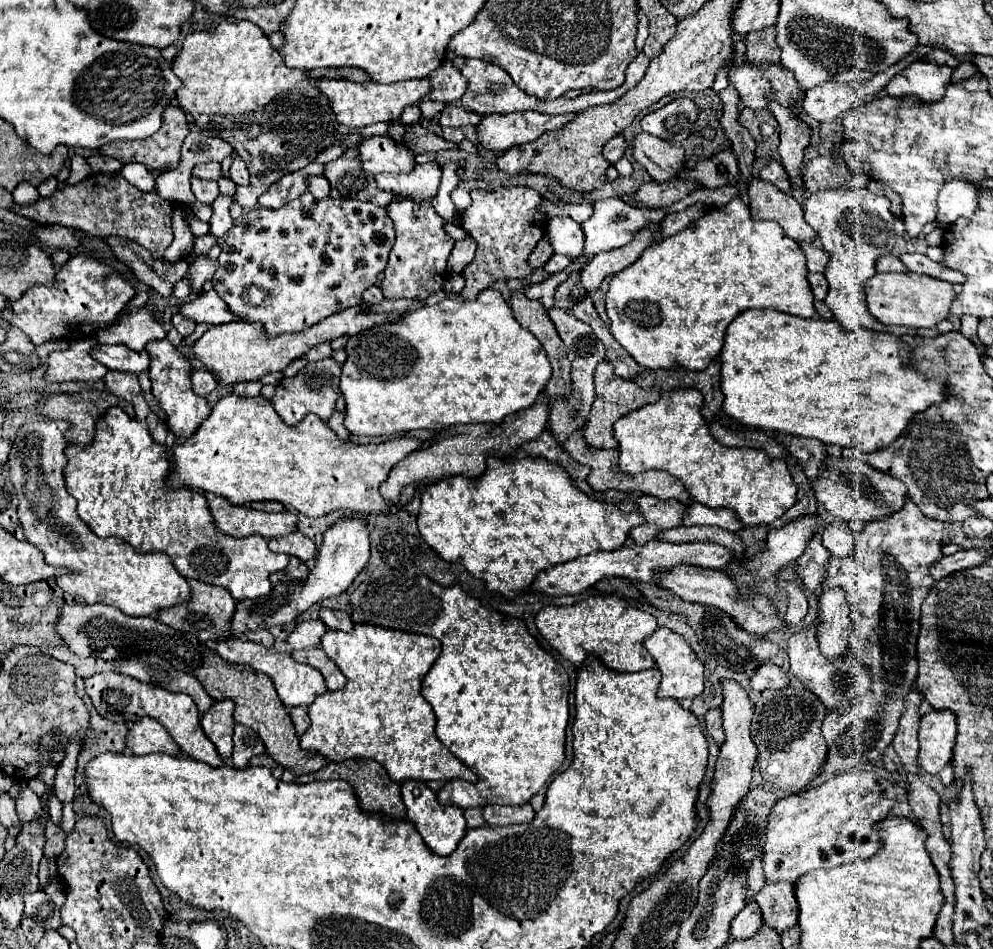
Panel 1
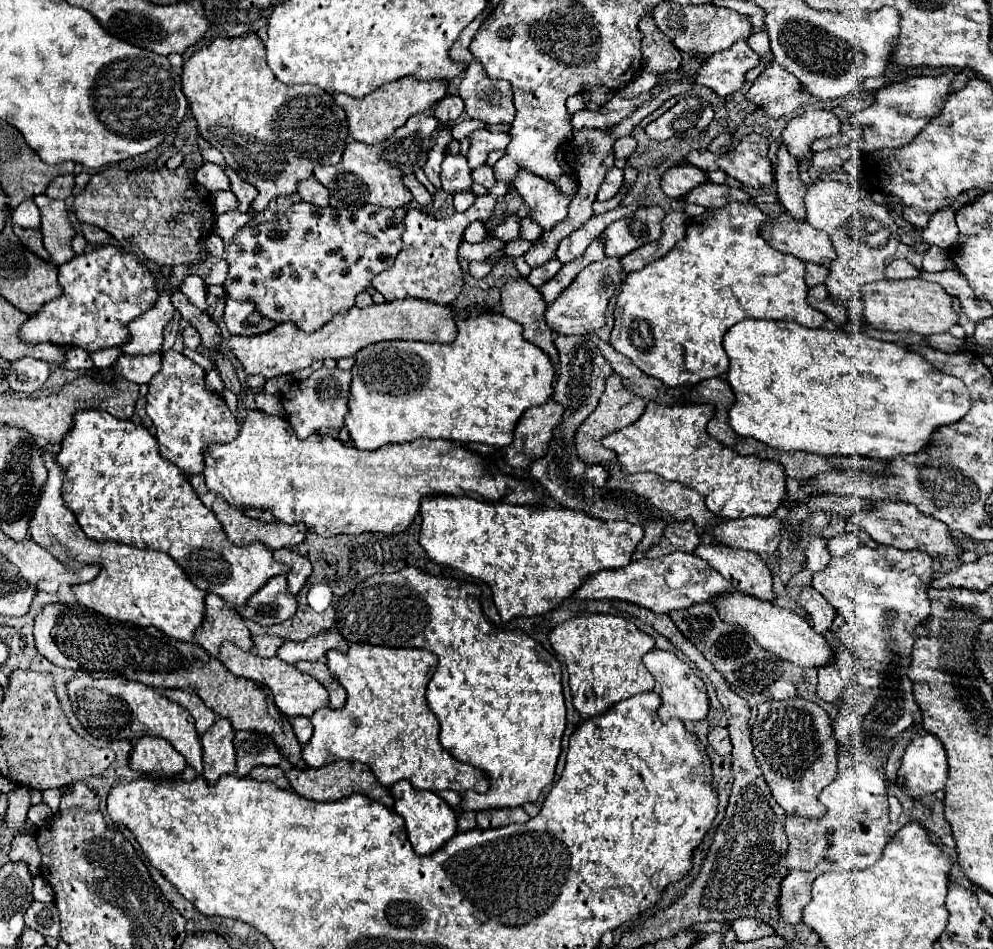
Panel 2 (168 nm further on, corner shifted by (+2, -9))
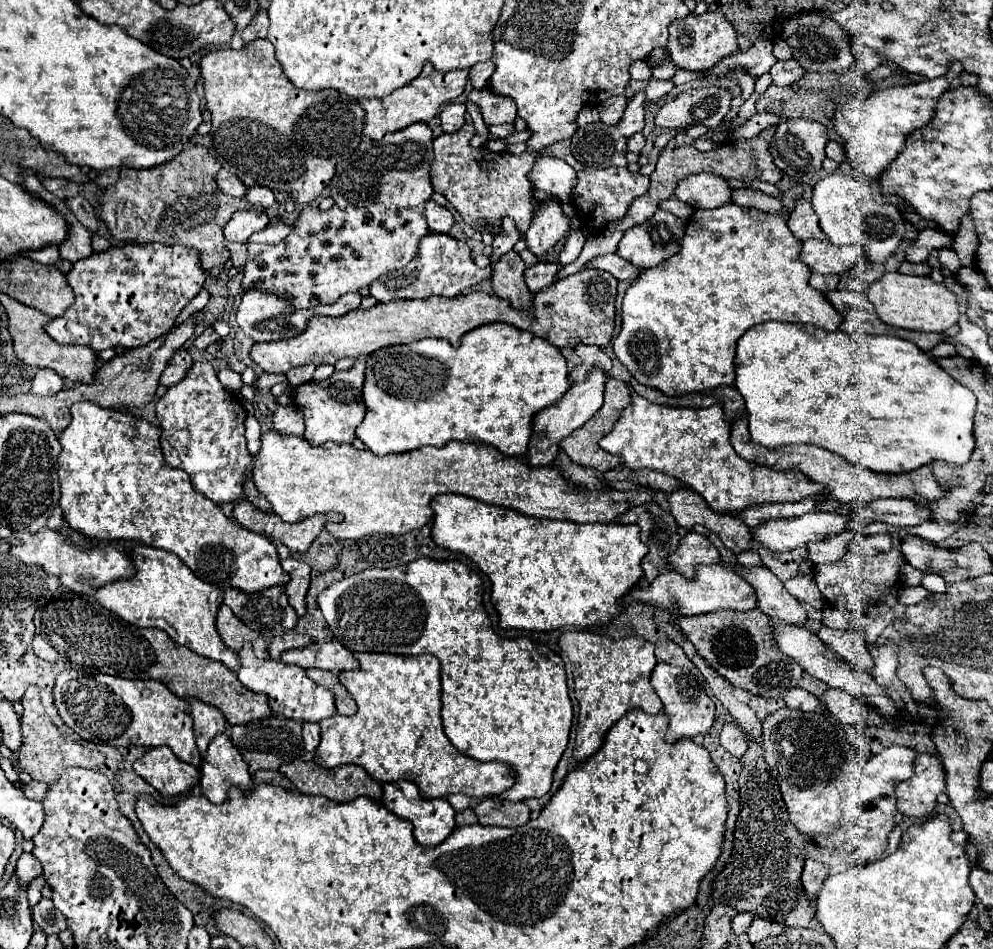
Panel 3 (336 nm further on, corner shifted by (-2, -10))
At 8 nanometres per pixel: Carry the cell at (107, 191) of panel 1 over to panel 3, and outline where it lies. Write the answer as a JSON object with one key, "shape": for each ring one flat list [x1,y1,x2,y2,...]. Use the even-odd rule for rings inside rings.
{"shape":[[193,145,179,153,173,161,157,165,153,169,121,169,115,185,109,185,99,195,99,219,107,225,109,233,117,241,125,243,153,243,159,241,163,245,187,245,199,251,199,259,205,271,229,261,229,251,225,247,223,227,231,219,231,215,239,209,259,209,247,207,243,199,225,195,215,187,215,171,219,171,219,163,209,155,207,147]]}

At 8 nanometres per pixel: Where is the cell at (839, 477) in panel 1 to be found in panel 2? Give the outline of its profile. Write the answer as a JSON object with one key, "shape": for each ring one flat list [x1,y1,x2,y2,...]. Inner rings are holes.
{"shape":[[873,502,873,508,853,516,853,522,857,526,865,528,865,532,873,540,877,540,879,544,895,546,895,548,901,548,901,550,915,550,915,548,925,550,933,558,933,564,935,564,933,572,949,574,963,564,959,560,963,548,951,538,949,528,943,526,943,522,921,514,915,506,909,506,909,504,903,504,903,502]]}

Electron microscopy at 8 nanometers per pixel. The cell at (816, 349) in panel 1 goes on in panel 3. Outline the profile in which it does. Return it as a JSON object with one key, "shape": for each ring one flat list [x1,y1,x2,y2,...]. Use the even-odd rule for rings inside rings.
{"shape":[[767,321,761,325,753,325,747,333,741,335,737,341,737,355,735,355,735,387,745,399,747,407,747,419,749,419,749,431,751,441,757,445,763,445,767,449,777,449,785,445,815,445,823,447,831,453,837,453,845,457,847,461,867,467,871,471,883,471,883,473,907,473,911,469,917,469,921,465,927,465,929,461,943,459,955,465,967,463,973,451,973,415,977,399,971,389,957,383,949,373,945,373,925,351,921,351,915,343,899,339,899,337,875,337,867,333,841,333,841,331,825,331,817,329,813,325,799,325,799,323,779,323,779,321]]}

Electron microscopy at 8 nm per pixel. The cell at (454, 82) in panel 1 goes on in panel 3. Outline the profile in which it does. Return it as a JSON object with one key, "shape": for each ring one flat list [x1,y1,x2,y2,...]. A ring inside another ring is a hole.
{"shape":[[449,103,449,105,445,105,445,109,439,113,443,131,445,133,455,133,465,123,465,111,467,111,465,103]]}

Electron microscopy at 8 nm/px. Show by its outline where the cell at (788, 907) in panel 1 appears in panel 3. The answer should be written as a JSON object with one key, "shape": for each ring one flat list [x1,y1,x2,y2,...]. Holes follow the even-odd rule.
{"shape":[[811,859,805,861,805,867,803,867,803,875,801,875,801,883,803,883,803,889,805,889,805,895,809,899,815,897,815,893,821,889,821,883,823,879,829,875,829,869,823,865,823,863,815,863]]}

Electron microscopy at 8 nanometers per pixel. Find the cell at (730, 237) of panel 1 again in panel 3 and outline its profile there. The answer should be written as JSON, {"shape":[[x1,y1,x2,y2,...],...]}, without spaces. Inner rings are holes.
{"shape":[[727,203,727,205,715,207,715,209,697,209,697,213,687,221,685,231,687,233,681,241,679,253,665,259,657,267,643,269,641,275,629,285,629,289,625,291,625,297,623,297,623,311,621,311,623,325,621,325,621,333,613,341,613,349,615,349,617,359,629,369,629,373,639,383,649,385,649,387,657,387,665,395,683,395,683,393,693,393,693,391,715,389,719,385,731,385,735,381,733,359,735,359,737,339,749,327,753,327,757,323,765,323,765,321,787,321,787,323,811,323,811,325,821,327,825,331,835,331,841,325,841,315,831,307,831,303,827,303,825,295,811,289,811,285,809,285,811,269,799,261,799,243,801,241,795,239,795,235,787,227,787,219,781,213,763,213,759,209,747,209,747,207,739,207,735,203]]}

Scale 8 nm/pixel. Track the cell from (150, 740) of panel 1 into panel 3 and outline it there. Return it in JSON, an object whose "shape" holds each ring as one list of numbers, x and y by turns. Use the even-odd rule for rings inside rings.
{"shape":[[165,745,145,751,145,755,133,763,133,769,163,795,185,793,199,777,197,767,177,759]]}

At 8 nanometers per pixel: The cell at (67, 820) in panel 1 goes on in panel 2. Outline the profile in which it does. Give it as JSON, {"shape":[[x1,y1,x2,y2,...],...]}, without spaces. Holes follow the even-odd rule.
{"shape":[[45,790,43,792,43,802,53,810,53,812,57,812,57,808,59,808,59,800,61,800,61,790]]}

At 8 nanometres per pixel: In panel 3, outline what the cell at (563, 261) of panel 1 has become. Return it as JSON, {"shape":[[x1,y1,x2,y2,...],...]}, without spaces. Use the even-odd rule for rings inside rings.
{"shape":[[535,263,525,271,525,281,533,293,539,293,545,287,551,287,555,281,555,275,559,271,559,263]]}

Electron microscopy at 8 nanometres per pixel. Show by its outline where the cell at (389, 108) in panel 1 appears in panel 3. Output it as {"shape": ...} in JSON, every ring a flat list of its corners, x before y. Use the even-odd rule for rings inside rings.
{"shape":[[425,63,419,77,415,77,411,83,395,89,393,93,381,97,381,99,359,99,359,105,365,109,365,121,363,121,363,135,369,139,383,139,385,133,401,131,417,121,429,123,443,107,445,103,451,103,457,99,467,83,469,71,449,71,441,73,431,63]]}

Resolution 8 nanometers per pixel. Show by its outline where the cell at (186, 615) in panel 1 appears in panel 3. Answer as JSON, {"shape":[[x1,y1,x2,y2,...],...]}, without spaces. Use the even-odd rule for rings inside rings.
{"shape":[[227,605,219,607,217,631,219,631,221,641,231,651,237,653,243,647,243,643,251,643,257,657,267,657,267,643,253,629,249,629,245,623,241,623]]}

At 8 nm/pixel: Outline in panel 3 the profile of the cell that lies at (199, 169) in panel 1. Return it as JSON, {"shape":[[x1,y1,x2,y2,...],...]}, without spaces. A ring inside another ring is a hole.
{"shape":[[221,169,221,171,215,173,215,183,217,183,217,187,219,187,223,193,227,193,227,195,231,195,231,197,243,197,245,191,247,191,247,187,245,187,235,175,231,175,231,173,225,171,225,169]]}

